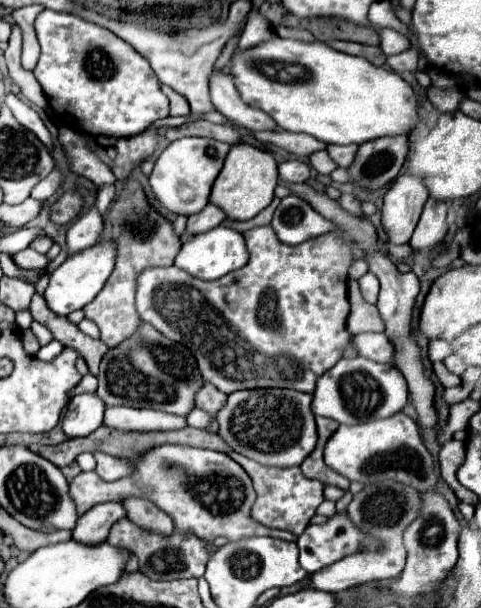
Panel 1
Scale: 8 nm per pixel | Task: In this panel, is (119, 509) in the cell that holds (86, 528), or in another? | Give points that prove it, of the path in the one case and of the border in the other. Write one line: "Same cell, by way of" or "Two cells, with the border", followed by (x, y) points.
Same cell, by way of (103, 511)

